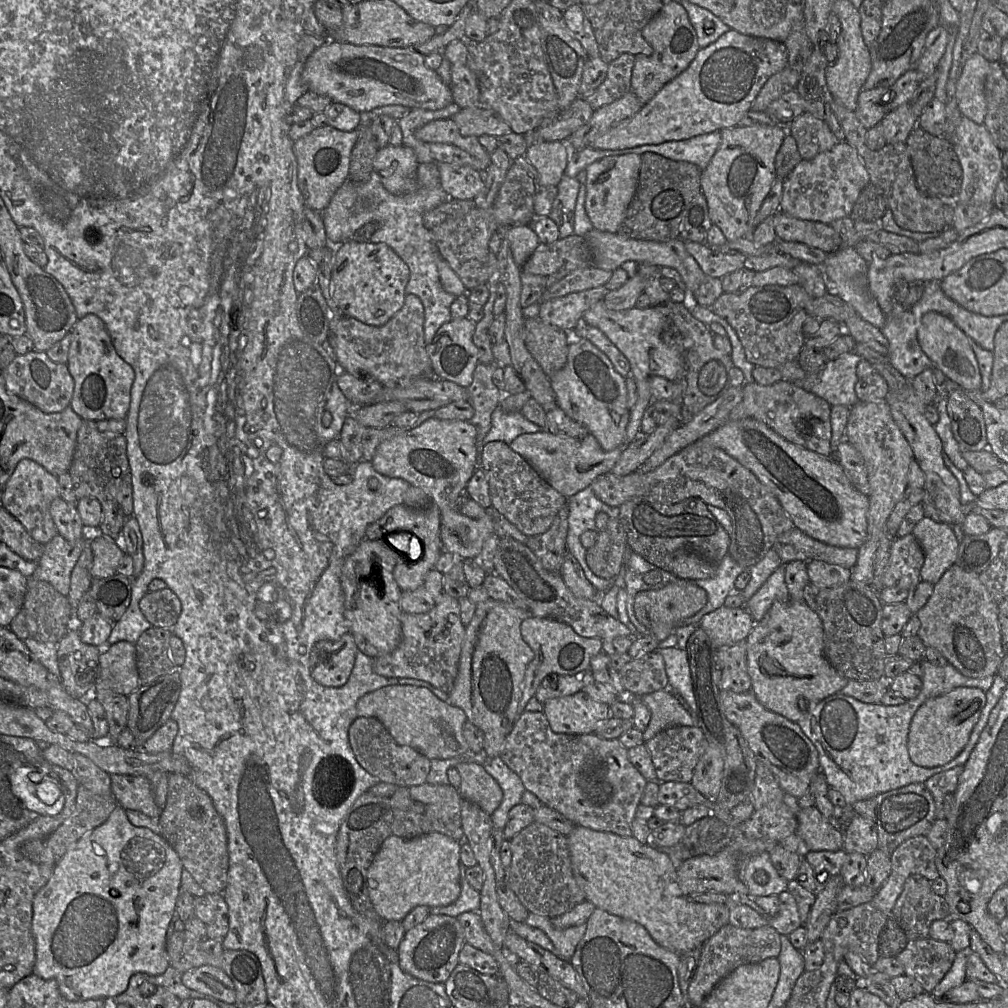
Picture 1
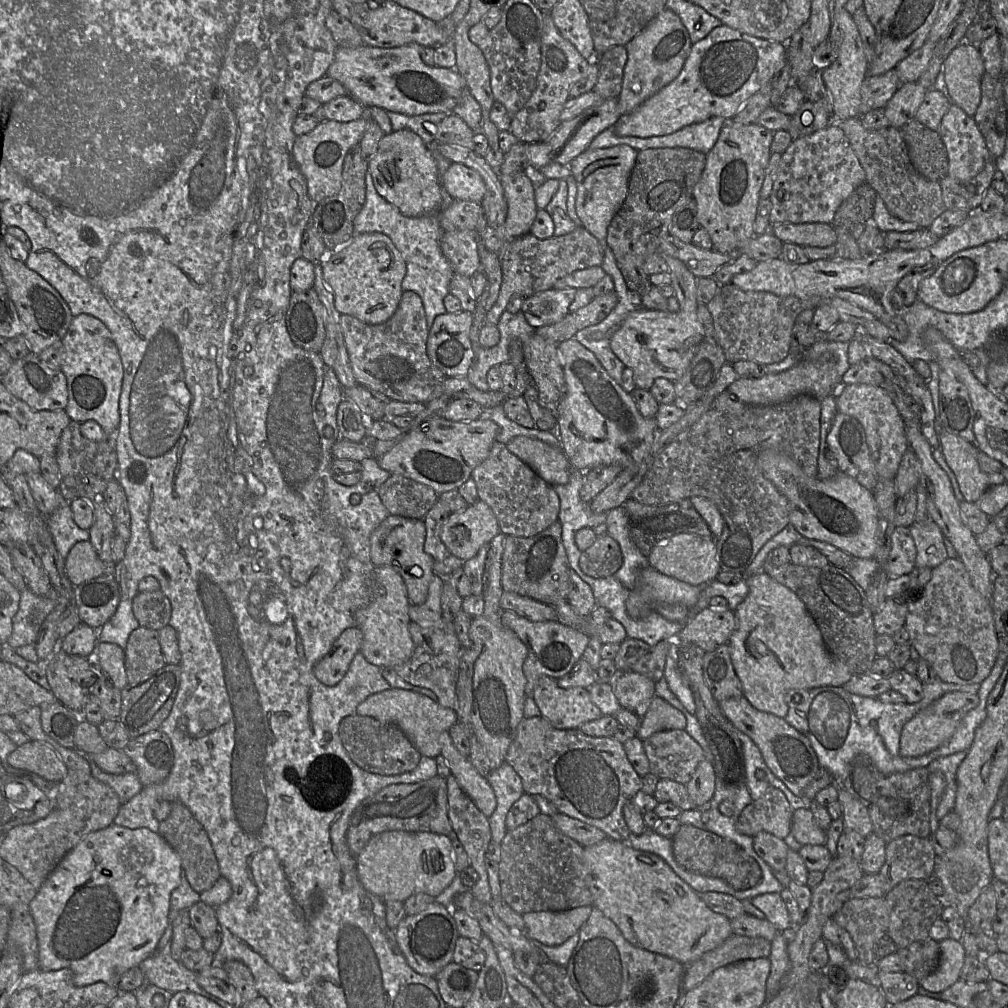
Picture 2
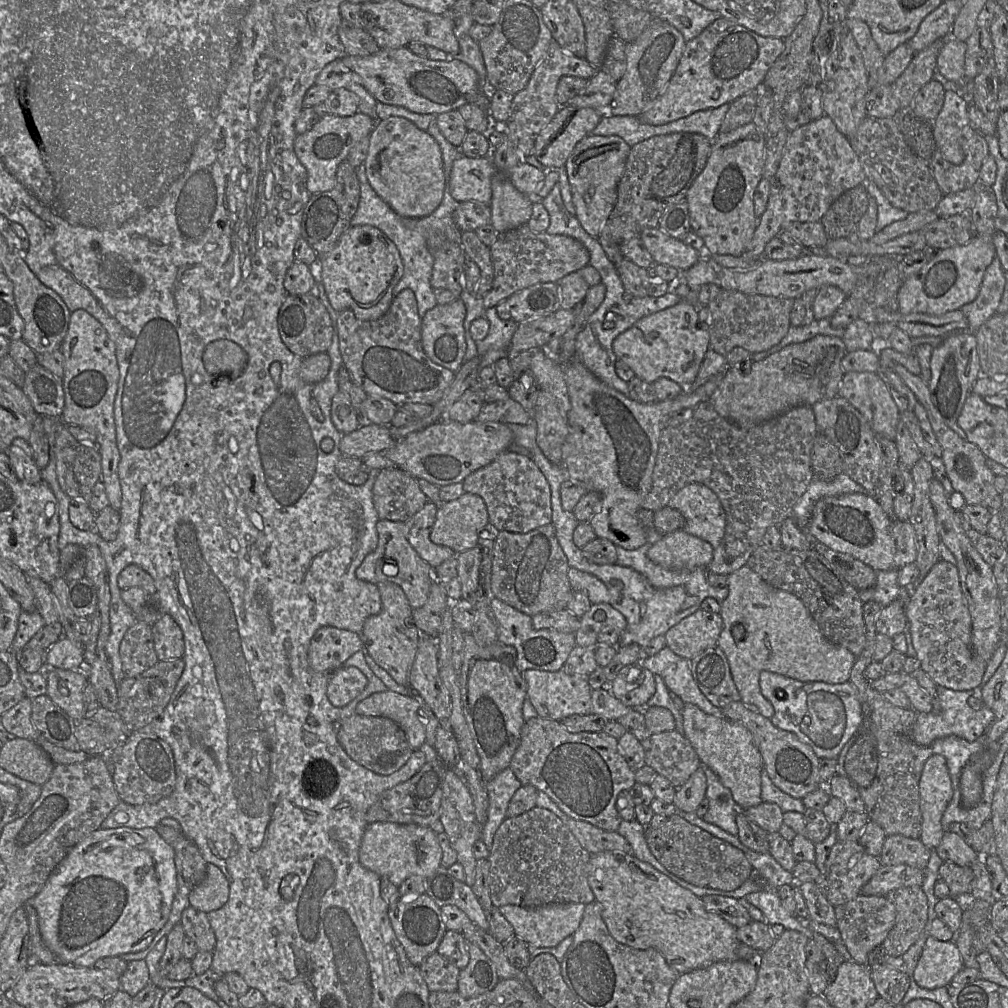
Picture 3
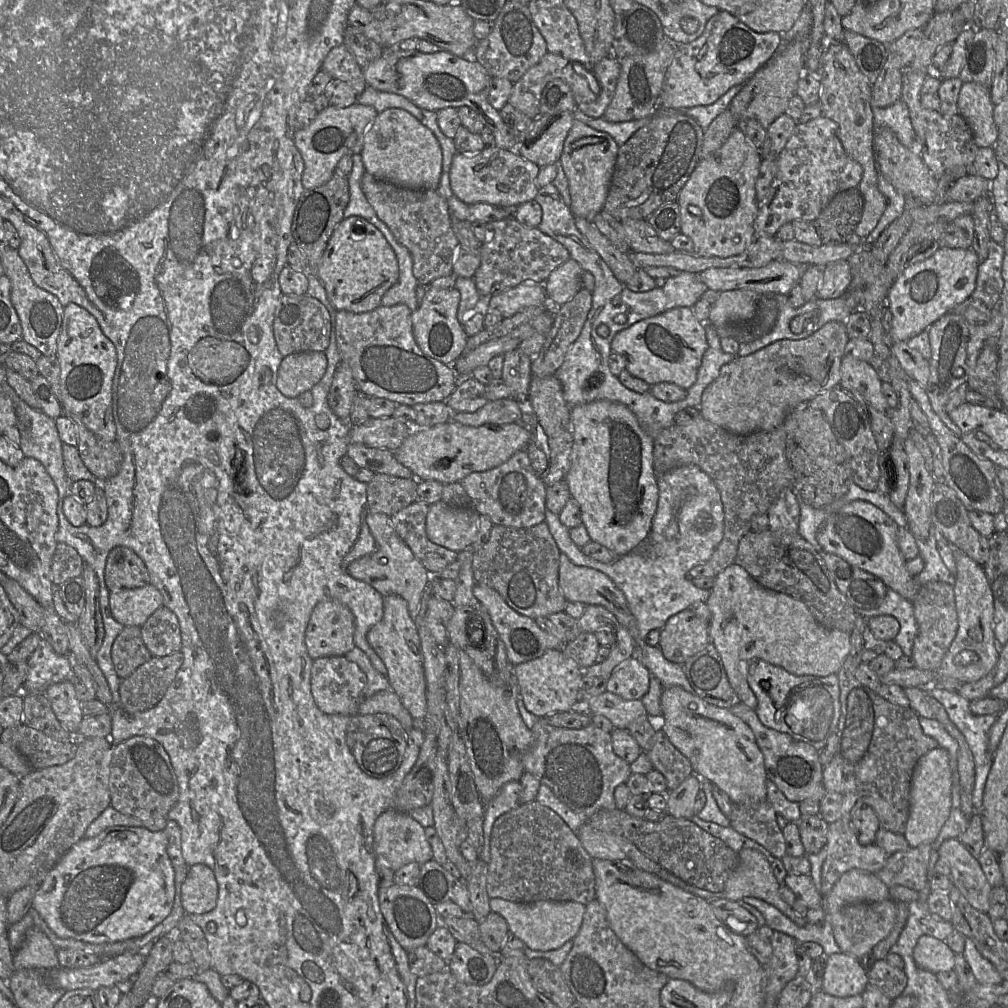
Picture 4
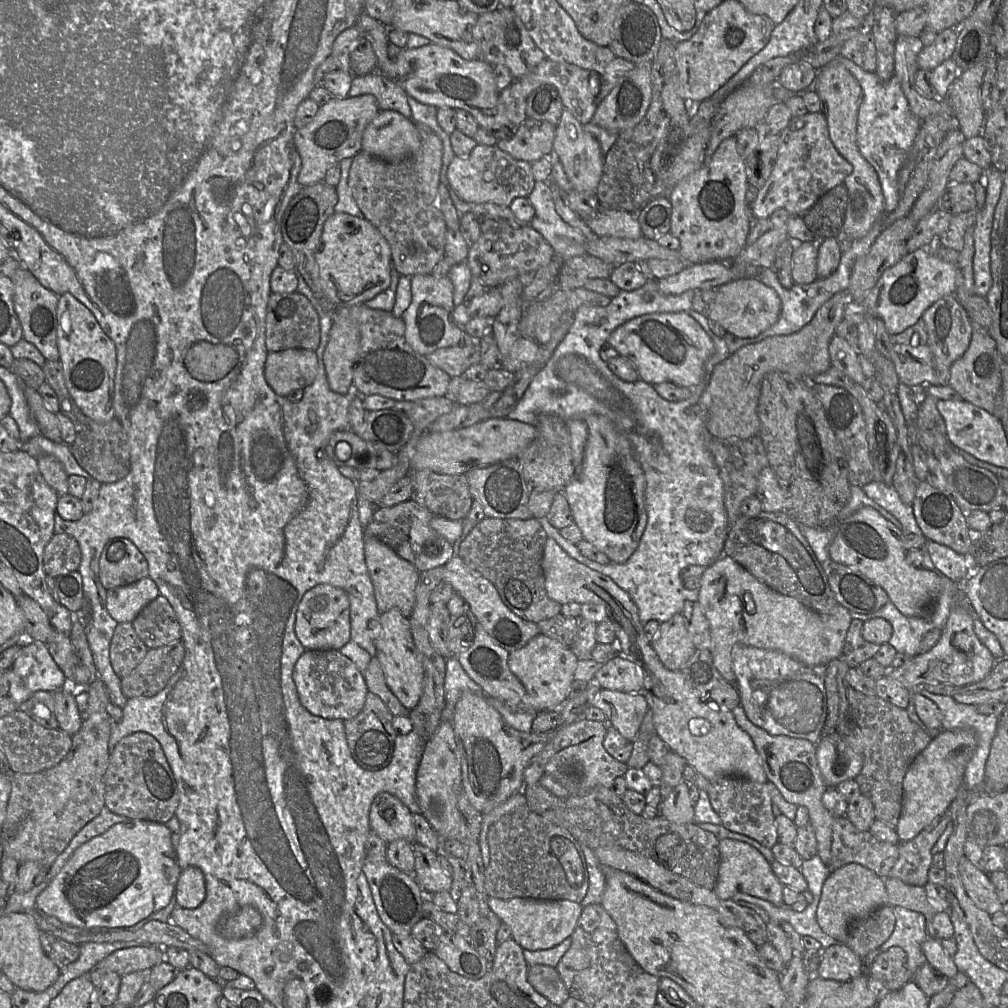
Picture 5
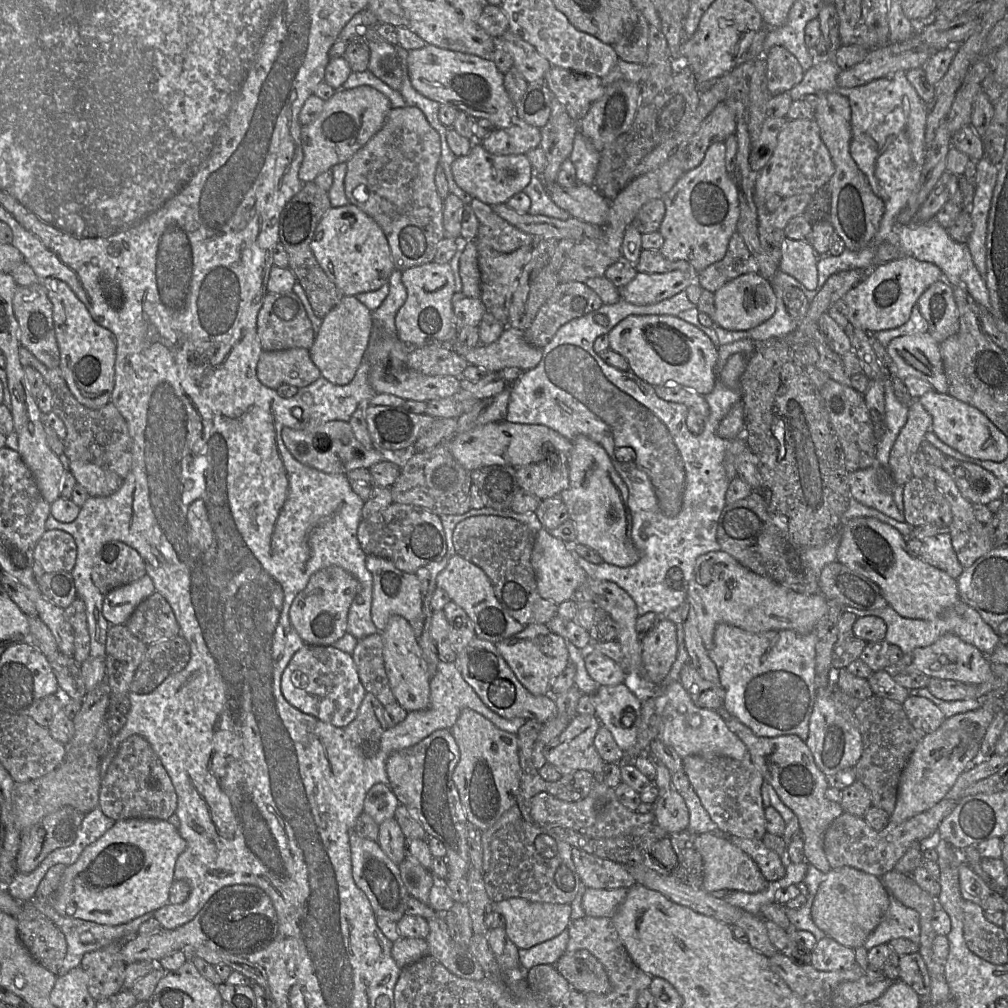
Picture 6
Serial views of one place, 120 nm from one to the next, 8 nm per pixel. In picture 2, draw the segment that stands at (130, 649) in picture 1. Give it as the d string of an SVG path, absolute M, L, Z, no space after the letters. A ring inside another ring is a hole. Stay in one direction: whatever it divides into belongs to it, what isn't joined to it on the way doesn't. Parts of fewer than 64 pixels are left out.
M98 642L91 659L97 662L106 680L122 691L127 685L125 652L120 646L109 642Z

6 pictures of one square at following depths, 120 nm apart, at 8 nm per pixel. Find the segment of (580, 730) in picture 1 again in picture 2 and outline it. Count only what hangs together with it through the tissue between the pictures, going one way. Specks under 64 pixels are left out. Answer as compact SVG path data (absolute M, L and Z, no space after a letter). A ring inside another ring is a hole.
M549 676L539 678L532 698L541 712L540 716L557 729L578 729L583 723L603 715L592 702L589 689L561 688L557 679Z

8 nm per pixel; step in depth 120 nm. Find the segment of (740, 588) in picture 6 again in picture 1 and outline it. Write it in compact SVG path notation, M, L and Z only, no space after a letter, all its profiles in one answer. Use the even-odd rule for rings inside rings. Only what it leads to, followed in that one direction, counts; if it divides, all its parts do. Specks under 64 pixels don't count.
M804 601L773 602L745 642L751 692L765 708L792 722L824 698L841 692L849 681L825 658L822 622ZM800 699L806 700L806 709L799 707Z

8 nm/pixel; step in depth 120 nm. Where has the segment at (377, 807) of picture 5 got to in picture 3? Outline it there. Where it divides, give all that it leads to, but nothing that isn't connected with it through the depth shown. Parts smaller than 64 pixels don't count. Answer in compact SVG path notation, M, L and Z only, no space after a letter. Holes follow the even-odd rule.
M374 822L368 824L359 849L359 861L367 869L387 877L399 887L413 875L427 878L441 865L442 850L437 834L428 826Z

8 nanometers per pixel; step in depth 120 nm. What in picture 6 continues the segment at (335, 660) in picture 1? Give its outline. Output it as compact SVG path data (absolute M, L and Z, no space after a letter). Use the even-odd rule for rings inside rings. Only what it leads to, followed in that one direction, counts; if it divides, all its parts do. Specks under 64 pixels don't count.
M339 566L314 573L290 607L290 622L301 639L310 646L332 646L347 633L349 608L358 594L358 580Z

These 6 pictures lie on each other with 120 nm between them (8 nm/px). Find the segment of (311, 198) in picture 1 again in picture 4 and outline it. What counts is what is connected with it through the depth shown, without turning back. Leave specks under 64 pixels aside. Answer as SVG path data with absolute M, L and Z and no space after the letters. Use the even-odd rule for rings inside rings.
M358 102L346 108L330 105L319 112L308 127L296 131L295 145L304 160L302 184L306 190L328 182L333 177L337 164L343 156L361 154L365 132L377 115L378 112L372 106Z

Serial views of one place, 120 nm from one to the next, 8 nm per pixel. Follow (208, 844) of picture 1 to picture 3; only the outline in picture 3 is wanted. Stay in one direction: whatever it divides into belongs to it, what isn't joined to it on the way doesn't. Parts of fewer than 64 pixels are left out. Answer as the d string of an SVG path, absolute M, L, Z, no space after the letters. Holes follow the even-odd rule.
M159 824L155 830L174 849L176 873L182 873L184 881L191 888L200 884L206 877L207 862L195 843L189 840L182 832L171 827Z

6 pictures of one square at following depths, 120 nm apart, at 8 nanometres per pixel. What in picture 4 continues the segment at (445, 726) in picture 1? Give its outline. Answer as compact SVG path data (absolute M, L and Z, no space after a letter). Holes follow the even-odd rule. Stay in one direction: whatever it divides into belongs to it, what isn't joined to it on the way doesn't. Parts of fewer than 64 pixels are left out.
M392 690L380 691L363 700L358 707L359 715L375 713L385 713L395 717L406 731L414 727L412 716Z

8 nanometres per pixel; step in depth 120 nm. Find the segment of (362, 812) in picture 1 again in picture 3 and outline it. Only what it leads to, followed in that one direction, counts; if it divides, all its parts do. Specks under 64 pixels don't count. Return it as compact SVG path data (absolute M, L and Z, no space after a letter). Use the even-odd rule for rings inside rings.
M440 758L426 762L409 780L385 790L366 812L367 824L374 822L390 822L398 824L417 824L430 826L439 820L443 794L446 765Z

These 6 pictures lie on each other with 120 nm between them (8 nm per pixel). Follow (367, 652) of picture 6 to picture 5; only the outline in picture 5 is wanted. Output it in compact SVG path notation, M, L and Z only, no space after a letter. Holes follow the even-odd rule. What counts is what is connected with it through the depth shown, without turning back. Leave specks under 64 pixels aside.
M376 656L371 658L362 674L368 692L377 695L394 716L409 716L410 710L405 708L388 688L381 664Z

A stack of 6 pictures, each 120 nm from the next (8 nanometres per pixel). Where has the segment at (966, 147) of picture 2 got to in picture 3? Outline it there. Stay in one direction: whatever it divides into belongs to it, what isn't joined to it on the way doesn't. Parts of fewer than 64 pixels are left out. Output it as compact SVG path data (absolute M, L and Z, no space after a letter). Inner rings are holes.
M945 91L944 105L934 122L937 149L945 160L960 165L965 159L962 148L962 130L970 125L968 98L962 93Z

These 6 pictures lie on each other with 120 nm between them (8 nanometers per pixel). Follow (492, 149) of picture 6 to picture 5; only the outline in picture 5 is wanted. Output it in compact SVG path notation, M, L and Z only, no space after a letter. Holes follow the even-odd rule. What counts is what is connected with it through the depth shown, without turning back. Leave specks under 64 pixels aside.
M527 118L509 140L498 140L496 146L510 156L533 163L553 154L556 125Z

